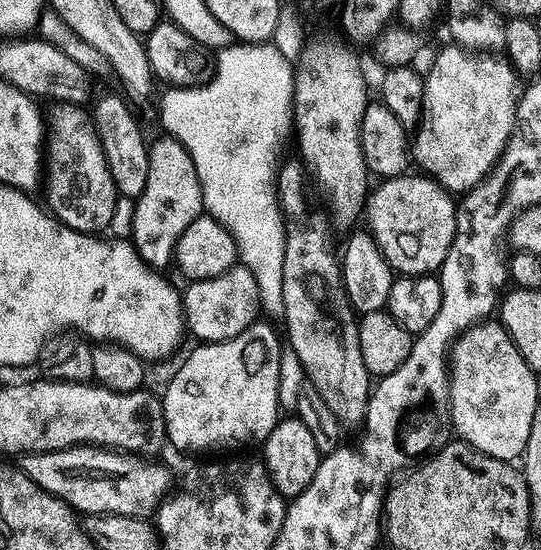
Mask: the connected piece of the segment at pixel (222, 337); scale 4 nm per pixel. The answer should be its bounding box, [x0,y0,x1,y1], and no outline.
[183,264,261,343]

